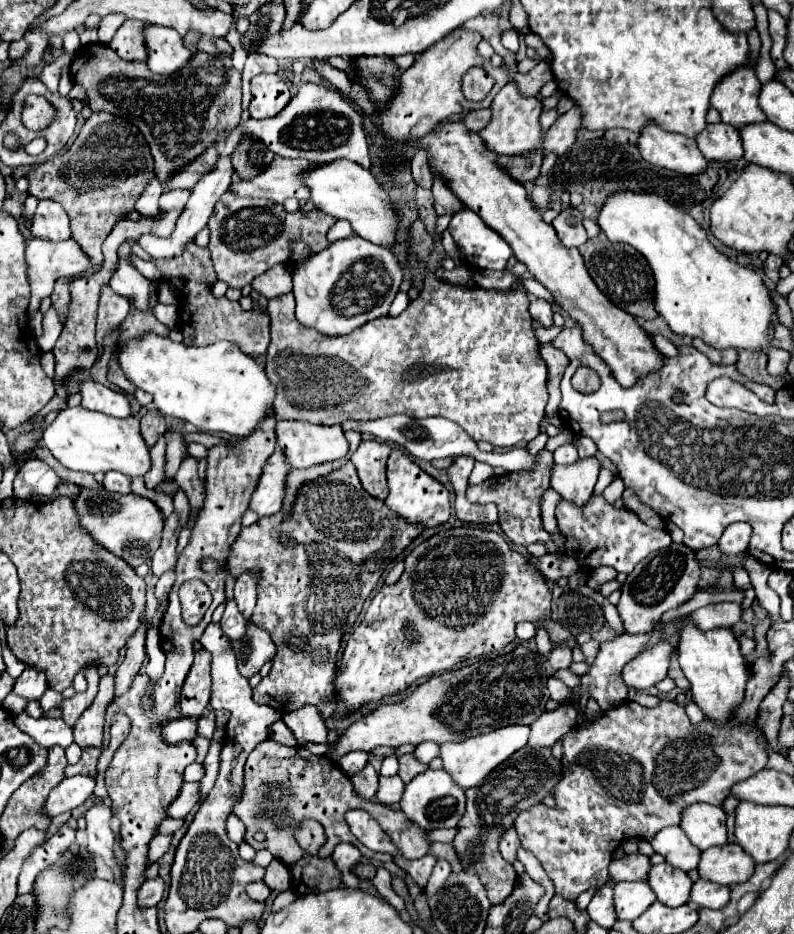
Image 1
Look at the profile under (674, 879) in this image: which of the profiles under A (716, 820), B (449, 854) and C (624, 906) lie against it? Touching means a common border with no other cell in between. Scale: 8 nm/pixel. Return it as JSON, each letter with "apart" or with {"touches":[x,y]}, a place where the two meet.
{"A":"apart","B":"apart","C":{"touches":[651,890]}}

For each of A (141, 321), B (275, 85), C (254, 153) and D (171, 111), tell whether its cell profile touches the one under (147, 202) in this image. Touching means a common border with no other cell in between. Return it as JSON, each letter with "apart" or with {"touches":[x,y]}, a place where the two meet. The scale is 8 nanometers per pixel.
{"A":"apart","B":"apart","C":"apart","D":{"touches":[160,182]}}

